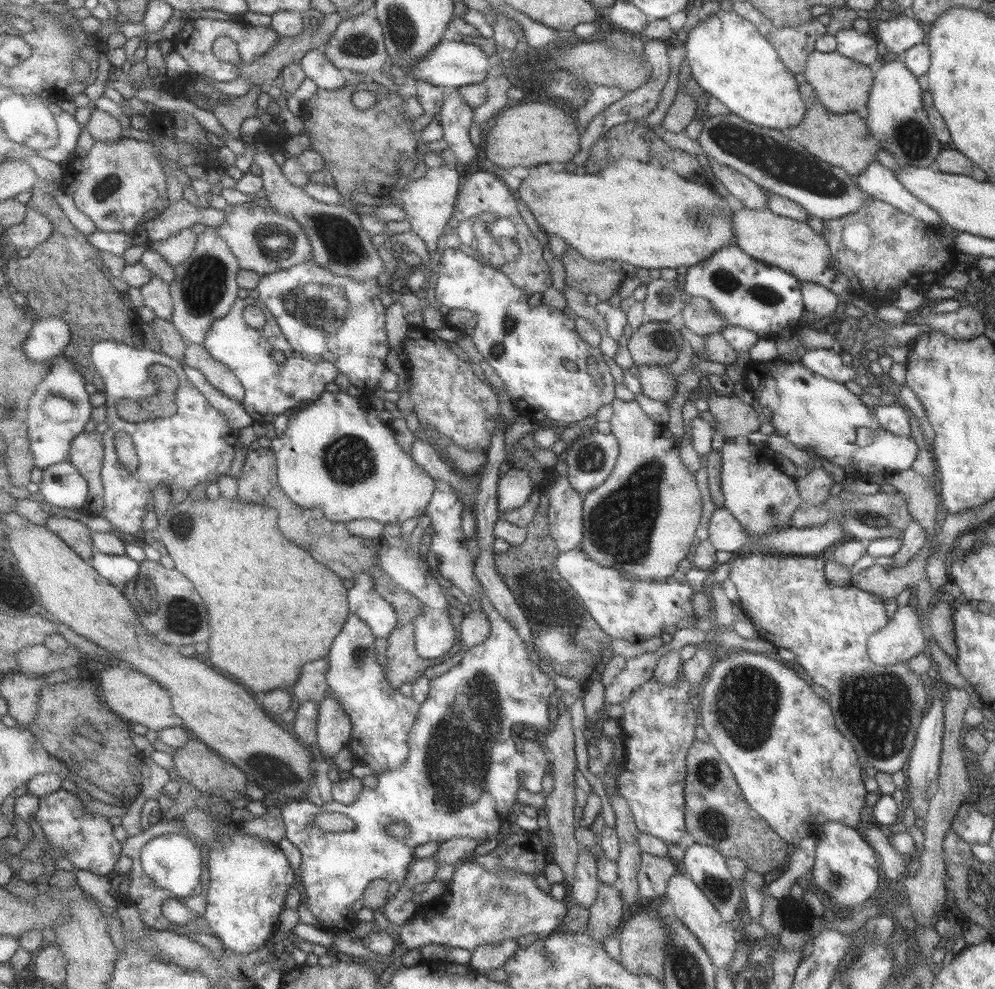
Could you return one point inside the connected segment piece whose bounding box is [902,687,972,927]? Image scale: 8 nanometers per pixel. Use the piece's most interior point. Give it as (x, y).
(925, 891)

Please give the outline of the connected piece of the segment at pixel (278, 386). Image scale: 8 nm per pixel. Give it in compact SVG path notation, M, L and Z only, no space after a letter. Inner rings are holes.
M238 298L232 311L213 323L204 345L215 359L231 367L242 380L246 389L246 398L242 404L255 423L271 424L289 408L309 407L311 402L321 399L327 384L336 383L340 373L340 368L333 361L317 363L297 352L282 331L276 316L260 298ZM251 305L259 307L265 314L266 323L261 329L251 328L243 318L243 310ZM275 349L283 352L286 358L284 362L273 360L271 352Z

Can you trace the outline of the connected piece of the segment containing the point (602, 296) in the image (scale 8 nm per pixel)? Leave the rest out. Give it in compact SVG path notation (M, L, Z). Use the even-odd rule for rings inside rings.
M568 247L561 255L561 261L566 271L565 284L583 294L594 294L601 302L623 287L626 277L620 262L605 260L594 263L583 258L573 247Z

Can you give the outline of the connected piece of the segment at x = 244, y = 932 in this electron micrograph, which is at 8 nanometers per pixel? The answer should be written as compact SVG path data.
M240 828L208 842L211 881L206 918L211 934L236 954L259 951L279 931L281 912L288 907L290 890L297 884L296 870L278 844L251 836Z

